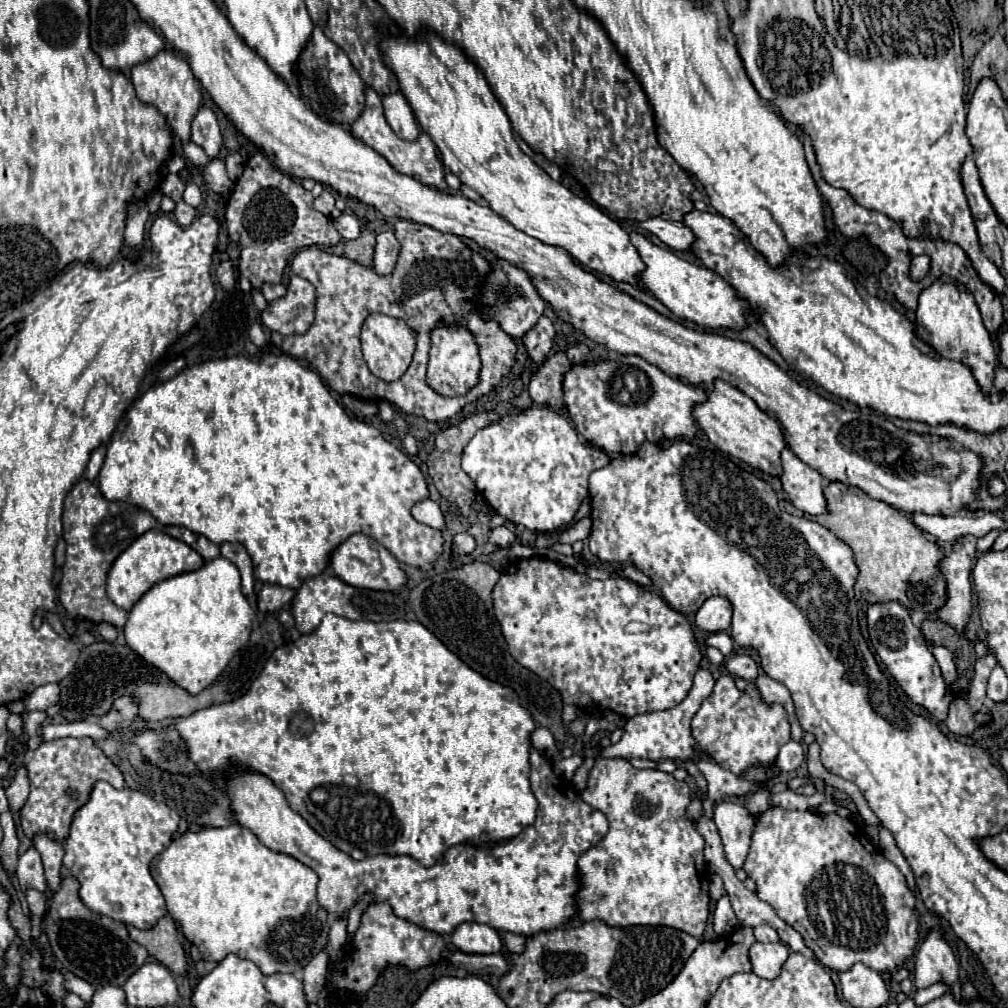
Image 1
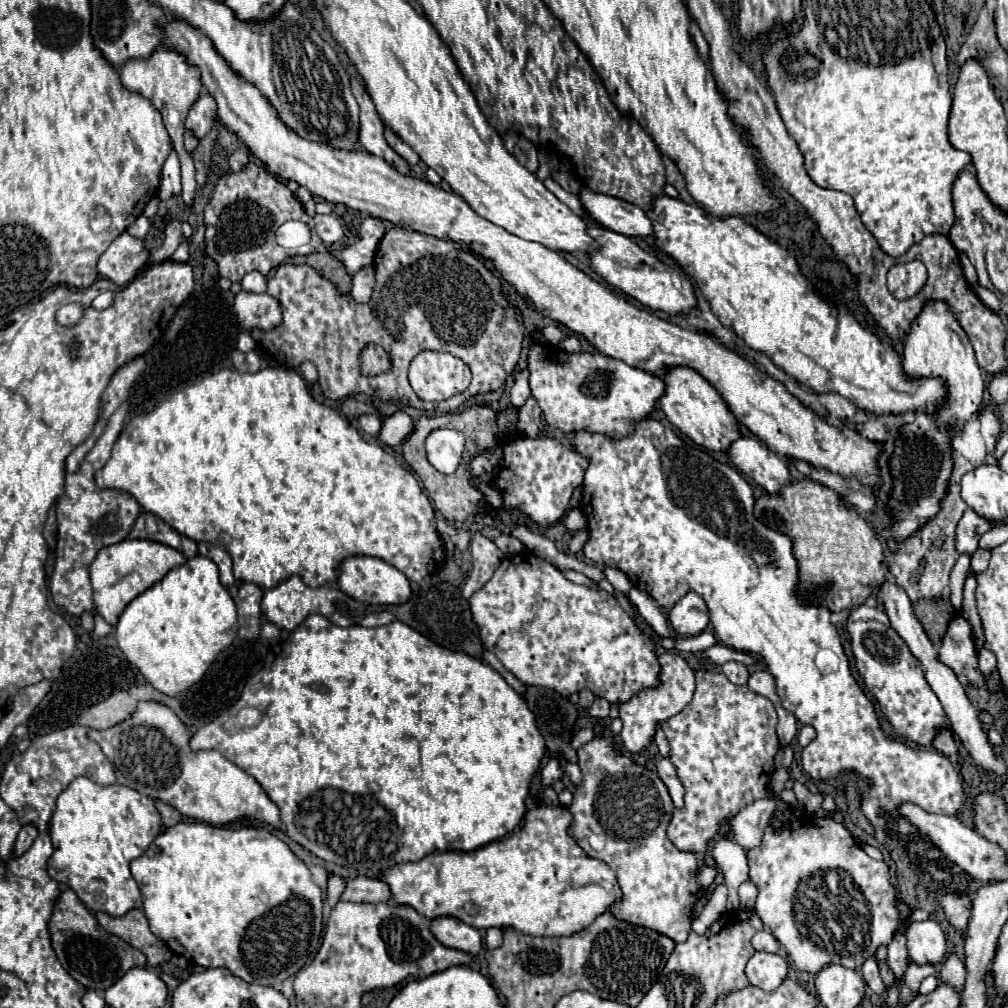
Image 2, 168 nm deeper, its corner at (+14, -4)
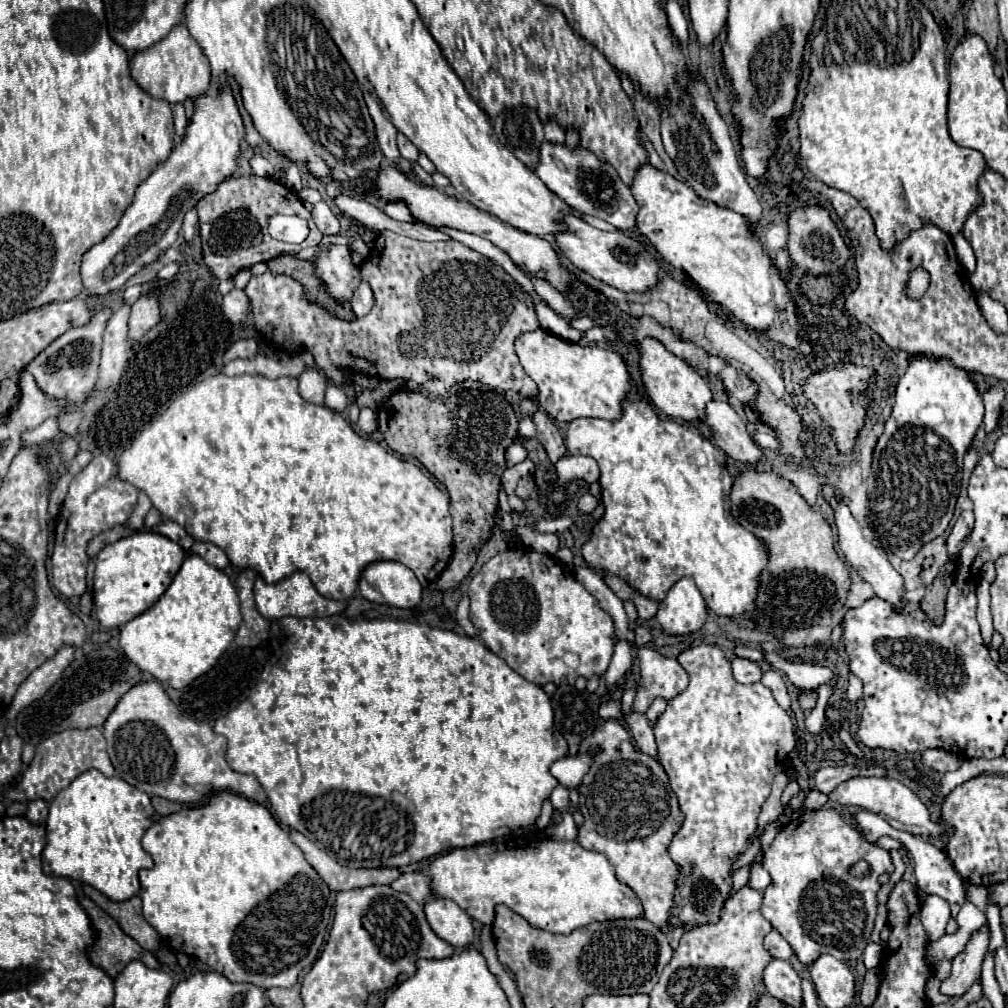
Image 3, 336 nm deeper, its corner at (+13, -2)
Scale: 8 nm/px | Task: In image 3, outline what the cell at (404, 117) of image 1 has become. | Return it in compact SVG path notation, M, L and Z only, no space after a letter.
M397 133L397 145L399 145L399 151L401 151L401 157L405 157L407 161L415 163L417 157L419 157L419 151L417 147L403 135L403 133Z

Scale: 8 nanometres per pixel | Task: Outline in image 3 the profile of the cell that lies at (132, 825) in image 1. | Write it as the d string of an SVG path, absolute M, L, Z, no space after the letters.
M101 771L81 773L67 789L57 793L49 805L47 817L47 847L43 851L43 871L53 877L67 877L107 895L111 901L127 901L139 895L137 871L143 867L153 867L153 859L141 847L145 831L153 825L155 809L147 793L133 789L133 785L121 781L119 777L105 777Z

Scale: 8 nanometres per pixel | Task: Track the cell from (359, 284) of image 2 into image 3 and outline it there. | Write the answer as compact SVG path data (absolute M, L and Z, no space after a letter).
M361 281L359 287L355 289L355 295L351 299L351 307L355 311L357 317L363 317L371 311L373 307L373 291L371 291L371 285L367 281Z

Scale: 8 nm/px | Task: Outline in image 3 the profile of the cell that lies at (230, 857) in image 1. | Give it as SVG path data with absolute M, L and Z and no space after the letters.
M217 793L203 807L183 807L179 813L173 813L169 817L161 817L159 821L155 821L143 837L143 849L155 861L153 869L141 869L139 871L139 881L141 881L141 893L139 895L143 901L143 917L145 917L145 921L149 921L149 925L153 925L153 929L163 939L167 939L167 943L175 951L197 957L199 961L207 963L217 973L223 973L233 983L245 981L245 983L253 983L253 985L263 987L263 989L293 987L299 979L299 973L315 963L315 959L321 951L321 945L325 941L327 923L331 919L333 893L325 885L325 881L321 881L317 871L307 863L301 849L291 841L289 833L277 825L277 821L273 819L273 815L269 813L269 809L265 805L249 801L245 797L237 797L233 793Z

